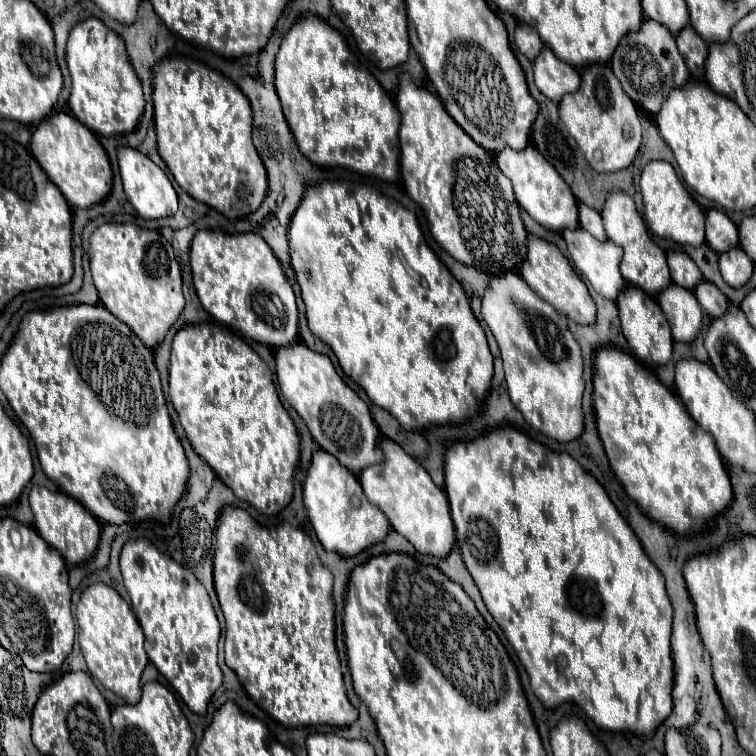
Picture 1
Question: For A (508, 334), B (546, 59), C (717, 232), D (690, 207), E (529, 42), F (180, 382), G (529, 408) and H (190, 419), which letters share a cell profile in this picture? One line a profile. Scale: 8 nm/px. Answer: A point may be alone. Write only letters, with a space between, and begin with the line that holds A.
A G
B
C
D
E
F H

